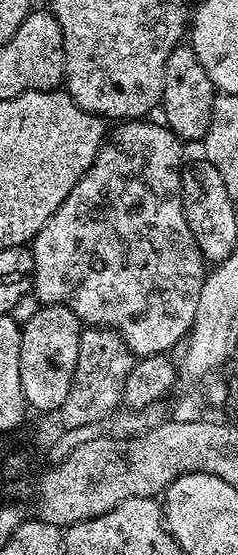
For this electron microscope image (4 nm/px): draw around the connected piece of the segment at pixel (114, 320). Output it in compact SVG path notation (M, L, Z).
M120 121L116 125L119 127L112 134L110 131L109 137L97 152L93 164L85 172L85 176L81 176L81 180L77 180L73 192L69 192L69 196L65 196L61 208L57 208L57 212L53 212L53 216L49 216L49 220L35 233L35 237L29 243L35 265L33 292L38 296L40 303L48 306L68 306L79 317L80 323L86 324L88 327L104 327L114 330L123 338L124 344L135 356L167 354L179 341L182 343L188 337L193 320L197 316L197 300L201 300L203 281L207 279L209 273L201 248L197 248L197 240L193 240L193 232L189 228L183 211L183 193L181 192L183 175L181 171L185 165L184 143L173 131L168 130L166 125L160 124L158 121L156 121L157 123L151 121Z

